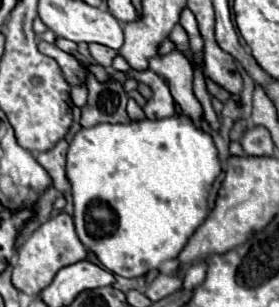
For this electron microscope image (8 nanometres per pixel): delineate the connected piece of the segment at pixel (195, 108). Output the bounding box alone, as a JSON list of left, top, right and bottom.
[149,50,203,128]

